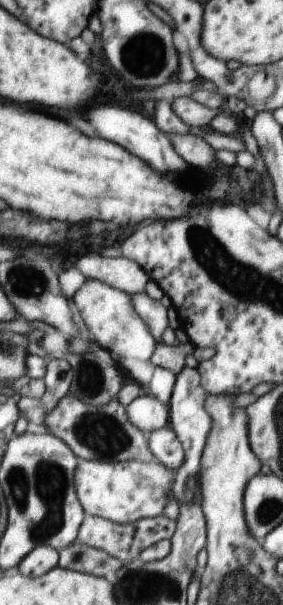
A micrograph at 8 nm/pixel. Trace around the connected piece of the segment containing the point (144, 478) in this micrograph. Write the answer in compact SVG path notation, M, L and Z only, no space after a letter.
M80 459L76 474L76 491L85 506L87 516L101 517L114 523L125 524L143 517L162 515L176 476L176 471L158 462L141 461L88 461Z

